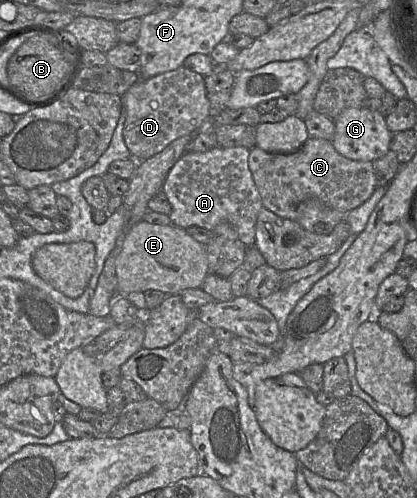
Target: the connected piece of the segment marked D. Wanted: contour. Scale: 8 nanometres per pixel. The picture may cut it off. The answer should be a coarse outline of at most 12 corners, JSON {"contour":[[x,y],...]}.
{"contour":[[184,66],[121,97],[124,141],[144,161],[210,117],[204,76]]}

